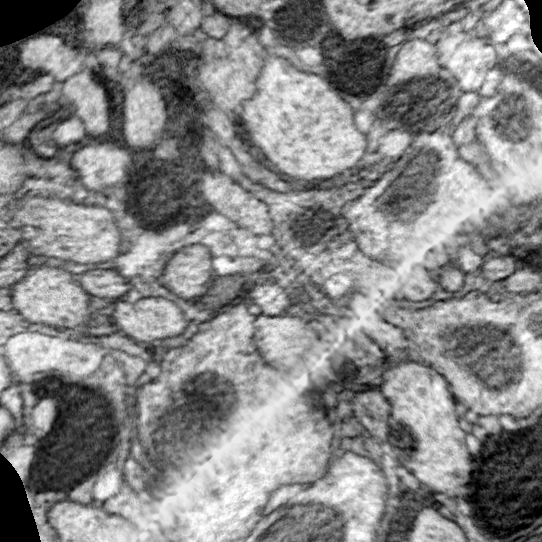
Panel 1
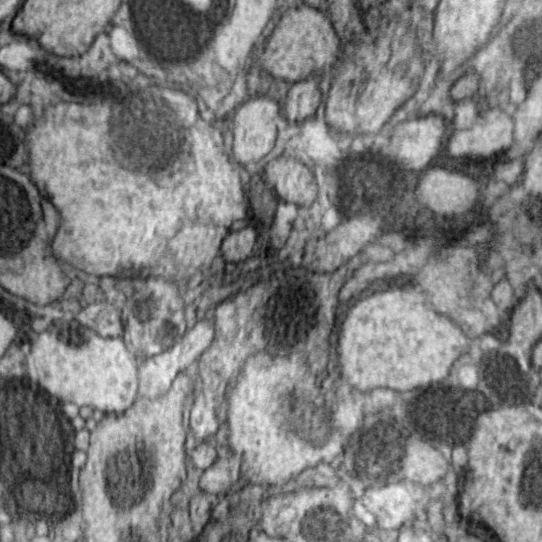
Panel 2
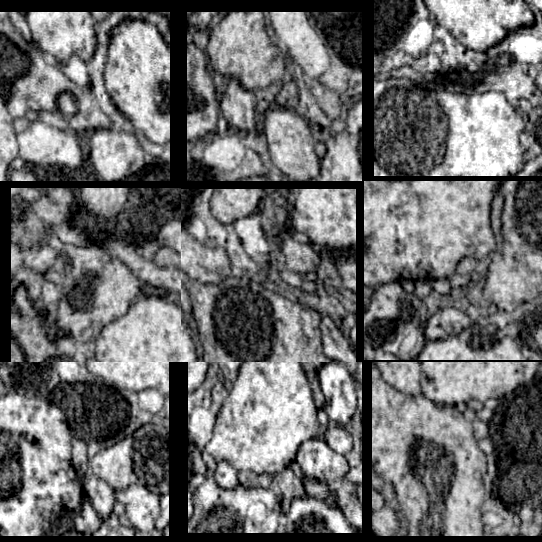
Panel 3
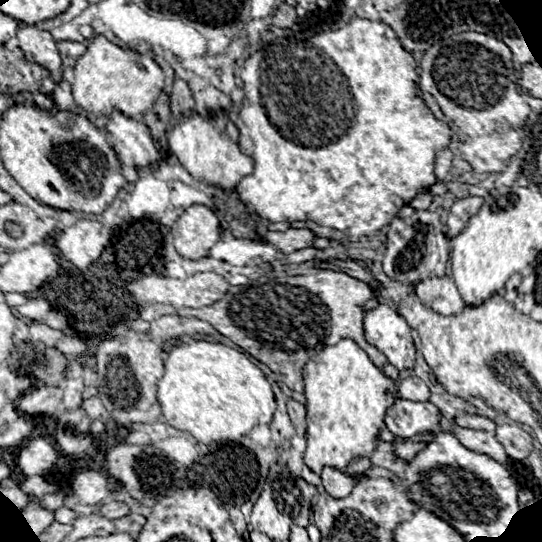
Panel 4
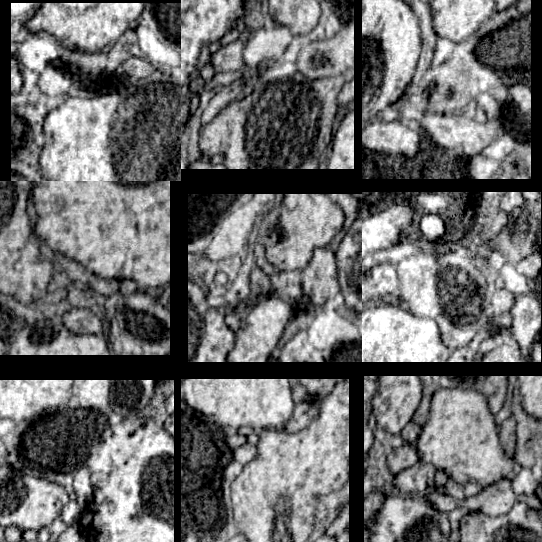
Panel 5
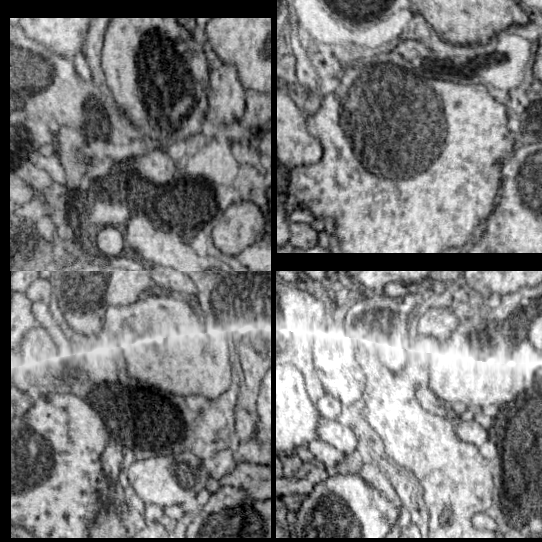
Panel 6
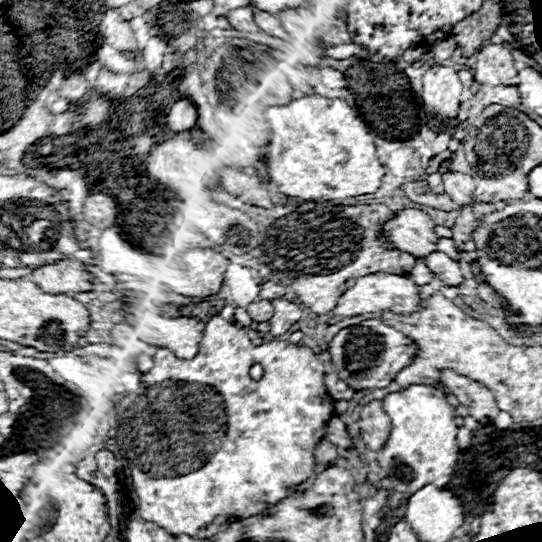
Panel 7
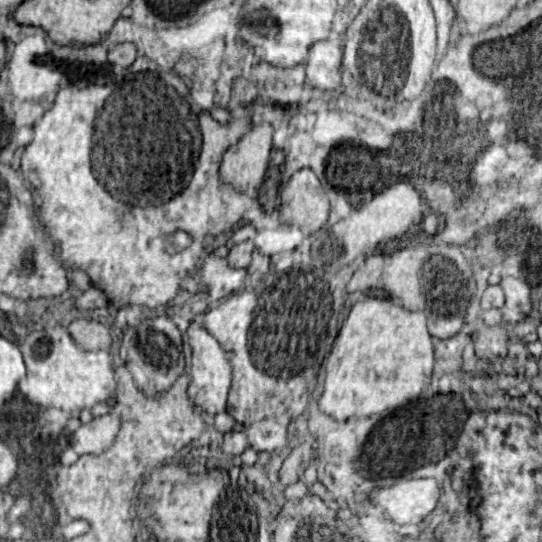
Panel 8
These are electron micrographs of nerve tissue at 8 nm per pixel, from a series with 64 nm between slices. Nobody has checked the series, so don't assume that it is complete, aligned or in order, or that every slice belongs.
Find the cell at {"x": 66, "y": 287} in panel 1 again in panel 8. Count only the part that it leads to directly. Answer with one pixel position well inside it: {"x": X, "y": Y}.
{"x": 286, "y": 13}

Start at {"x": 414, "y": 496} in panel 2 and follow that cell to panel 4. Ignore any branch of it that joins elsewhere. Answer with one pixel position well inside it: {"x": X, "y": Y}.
{"x": 299, "y": 539}

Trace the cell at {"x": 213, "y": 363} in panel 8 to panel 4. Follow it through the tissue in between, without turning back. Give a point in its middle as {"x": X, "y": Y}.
{"x": 384, "y": 328}

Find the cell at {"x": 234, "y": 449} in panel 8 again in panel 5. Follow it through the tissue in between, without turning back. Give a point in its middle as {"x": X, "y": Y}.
{"x": 405, "y": 456}

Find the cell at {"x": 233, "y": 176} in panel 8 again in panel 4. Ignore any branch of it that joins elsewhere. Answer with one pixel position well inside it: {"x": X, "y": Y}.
{"x": 208, "y": 154}

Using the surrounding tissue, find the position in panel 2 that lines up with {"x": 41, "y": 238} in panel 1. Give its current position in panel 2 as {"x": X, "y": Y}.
{"x": 372, "y": 64}

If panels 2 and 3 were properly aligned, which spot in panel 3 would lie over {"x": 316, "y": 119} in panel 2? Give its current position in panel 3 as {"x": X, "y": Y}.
{"x": 226, "y": 130}

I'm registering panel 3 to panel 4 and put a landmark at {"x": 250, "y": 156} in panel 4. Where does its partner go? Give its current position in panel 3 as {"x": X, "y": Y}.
{"x": 324, "y": 170}

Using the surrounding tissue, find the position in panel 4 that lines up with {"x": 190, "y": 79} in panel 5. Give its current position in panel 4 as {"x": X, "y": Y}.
{"x": 342, "y": 233}

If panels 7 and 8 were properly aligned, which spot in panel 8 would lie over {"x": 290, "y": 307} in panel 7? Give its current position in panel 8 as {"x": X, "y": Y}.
{"x": 228, "y": 288}

